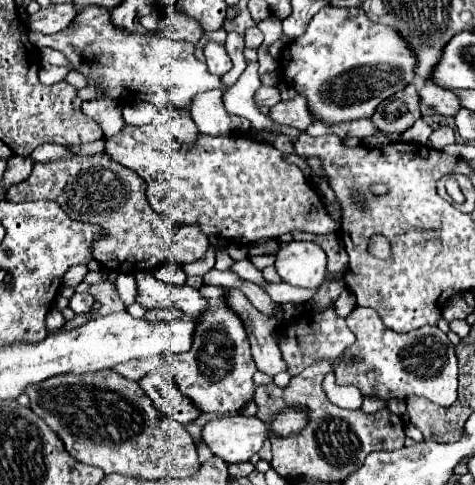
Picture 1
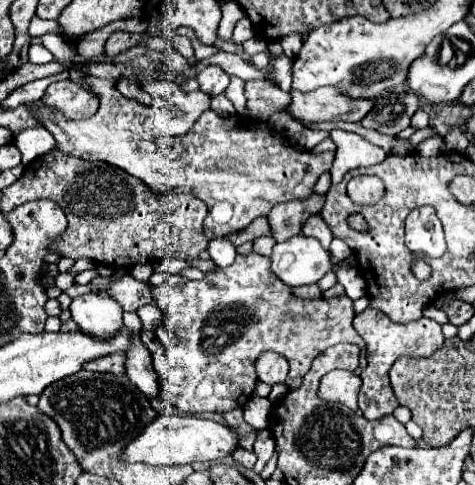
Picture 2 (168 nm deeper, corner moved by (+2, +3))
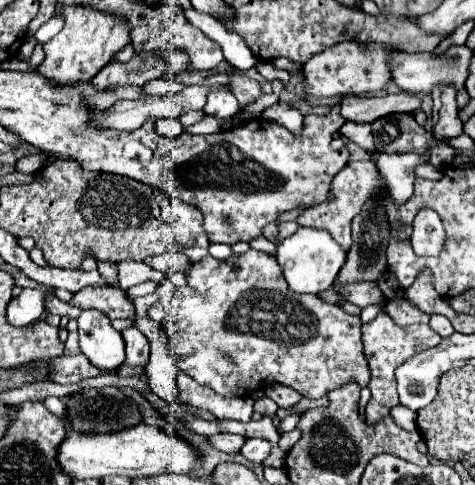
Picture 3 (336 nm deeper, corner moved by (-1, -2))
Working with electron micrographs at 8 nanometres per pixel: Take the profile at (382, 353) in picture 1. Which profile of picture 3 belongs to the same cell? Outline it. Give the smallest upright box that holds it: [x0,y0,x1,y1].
[362,314,440,424]

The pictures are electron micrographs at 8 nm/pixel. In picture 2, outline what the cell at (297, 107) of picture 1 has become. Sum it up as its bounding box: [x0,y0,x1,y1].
[289,87,373,123]

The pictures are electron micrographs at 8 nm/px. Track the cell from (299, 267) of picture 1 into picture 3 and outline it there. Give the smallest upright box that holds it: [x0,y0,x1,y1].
[276,228,346,294]

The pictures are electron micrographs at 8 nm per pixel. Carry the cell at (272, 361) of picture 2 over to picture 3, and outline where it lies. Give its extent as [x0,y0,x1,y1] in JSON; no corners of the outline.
[266,384,302,408]

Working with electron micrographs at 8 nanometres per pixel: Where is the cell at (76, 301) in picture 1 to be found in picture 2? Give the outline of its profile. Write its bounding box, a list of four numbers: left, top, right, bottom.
[69,293,123,337]

